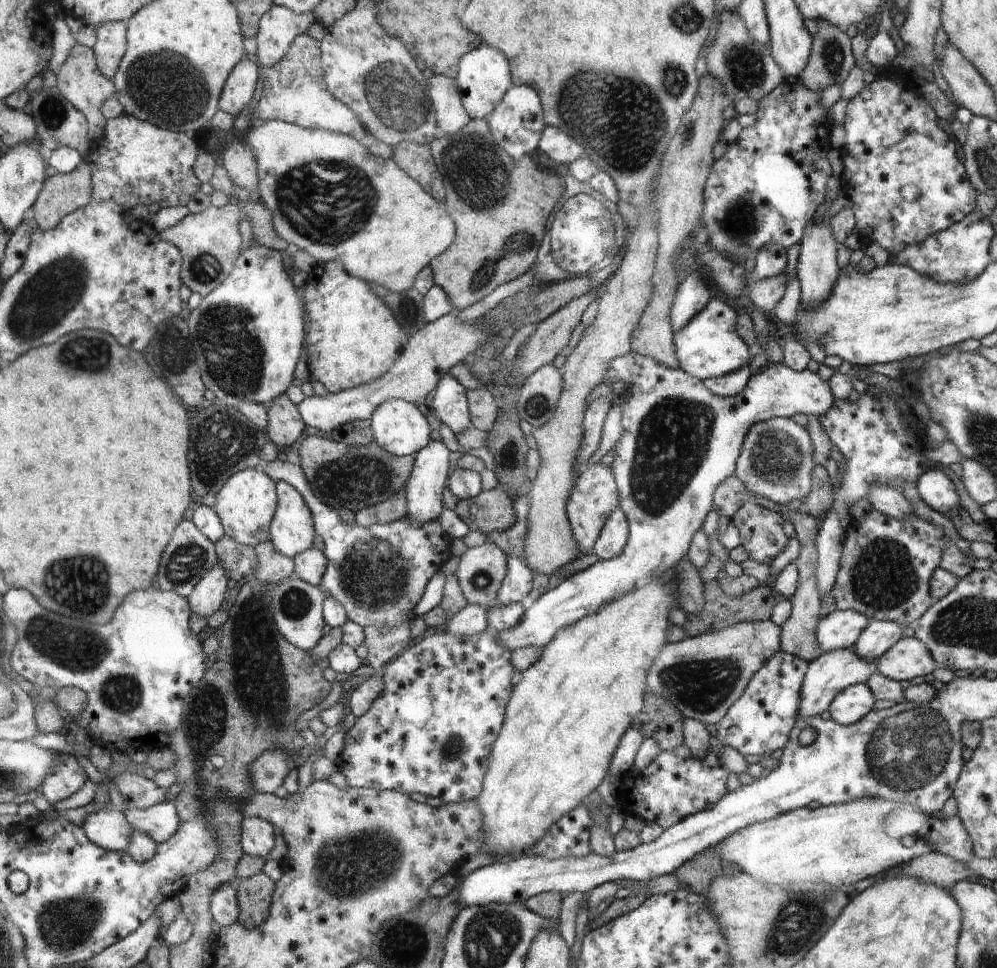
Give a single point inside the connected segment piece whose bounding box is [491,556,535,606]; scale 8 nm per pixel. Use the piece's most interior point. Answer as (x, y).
(518, 583)

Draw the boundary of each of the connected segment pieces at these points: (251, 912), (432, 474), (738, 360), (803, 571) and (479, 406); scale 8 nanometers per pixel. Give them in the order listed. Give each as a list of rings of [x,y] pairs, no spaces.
[[[260,872],[250,878],[239,878],[240,922],[247,930],[262,926],[270,916],[276,882]]]
[[[442,440],[432,441],[426,449],[421,449],[415,454],[414,471],[411,473],[405,488],[406,517],[410,518],[412,522],[426,524],[426,522],[436,521],[442,508],[445,508],[442,501],[446,476],[448,476],[448,456],[450,456],[450,450],[442,444]]]
[[[718,295],[712,298],[707,308],[690,325],[675,334],[676,346],[680,346],[679,368],[701,381],[718,378],[722,374],[738,370],[742,365],[748,365],[753,353],[753,349],[736,332],[736,312],[726,302],[718,300],[720,297]]]
[[[802,509],[787,512],[785,520],[794,526],[801,549],[796,560],[799,577],[796,592],[791,597],[791,614],[788,620],[782,624],[782,649],[784,652],[792,654],[792,656],[798,656],[798,658],[811,663],[820,657],[820,652],[822,652],[822,647],[818,641],[818,620],[820,620],[820,594],[818,594],[818,590],[820,590],[820,582],[817,575],[819,547],[816,546],[816,537],[819,524],[812,515],[807,515]]]
[[[488,388],[468,389],[466,395],[472,427],[484,431],[494,429],[498,408],[496,408],[496,402],[494,402],[492,394],[488,392]]]

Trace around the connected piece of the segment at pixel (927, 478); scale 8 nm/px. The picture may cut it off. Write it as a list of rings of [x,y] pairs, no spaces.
[[[934,466],[919,478],[916,488],[918,496],[928,508],[949,516],[960,507],[960,498],[952,480],[946,476],[939,466]]]

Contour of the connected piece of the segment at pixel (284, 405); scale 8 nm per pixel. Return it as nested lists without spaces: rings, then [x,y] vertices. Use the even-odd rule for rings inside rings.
[[[284,394],[266,407],[268,440],[273,441],[279,449],[296,445],[296,440],[304,432],[303,417],[298,414],[298,406],[294,406],[288,400],[288,396]]]

